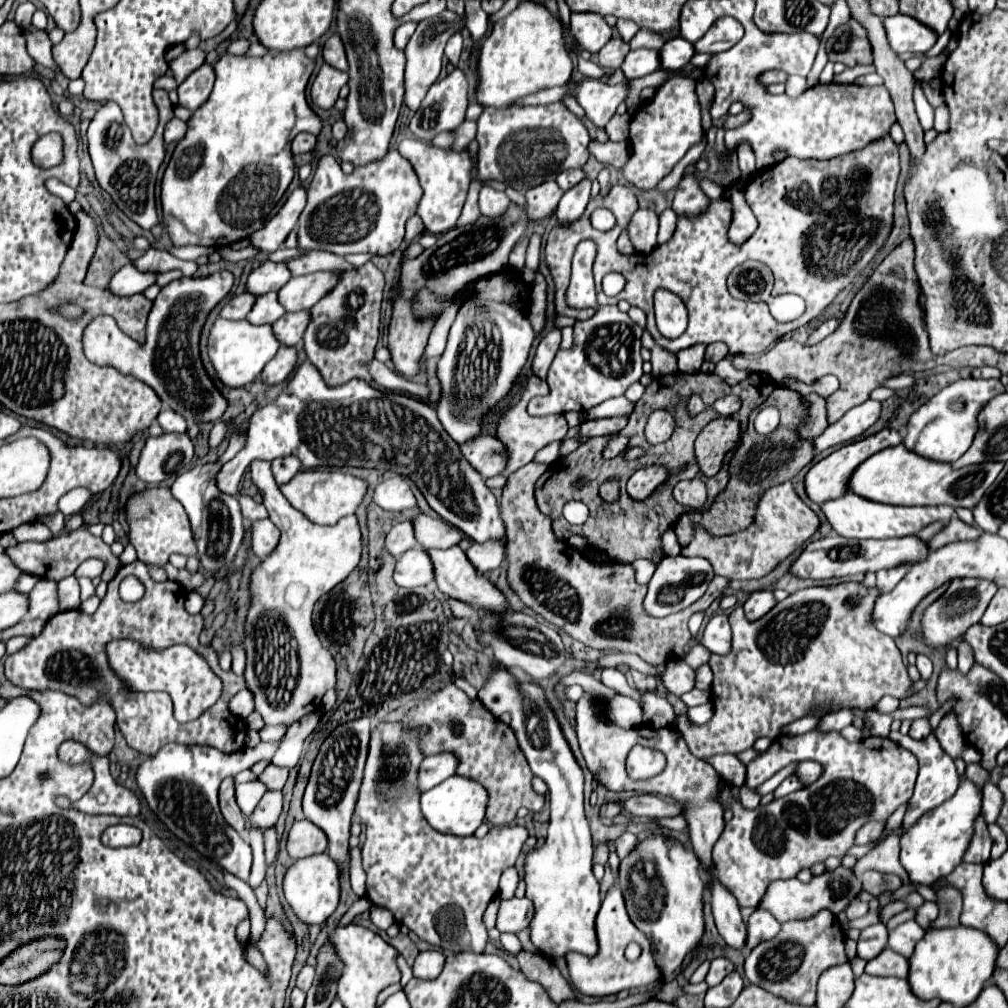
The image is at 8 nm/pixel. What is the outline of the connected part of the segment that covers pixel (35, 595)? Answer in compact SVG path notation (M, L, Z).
M43 577L29 593L29 617L47 621L57 613L57 581L45 581Z

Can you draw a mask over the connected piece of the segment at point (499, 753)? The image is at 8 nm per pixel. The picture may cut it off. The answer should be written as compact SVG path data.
M453 683L435 691L425 703L417 709L409 711L403 719L405 727L427 725L429 733L421 737L421 749L425 755L435 755L439 751L453 751L459 759L457 773L477 779L489 791L487 805L487 821L493 825L509 825L513 823L517 809L527 807L529 811L541 811L545 797L535 793L533 789L533 773L525 755L521 753L515 733L509 725L501 723L493 717L481 701L469 701L469 697L455 687Z

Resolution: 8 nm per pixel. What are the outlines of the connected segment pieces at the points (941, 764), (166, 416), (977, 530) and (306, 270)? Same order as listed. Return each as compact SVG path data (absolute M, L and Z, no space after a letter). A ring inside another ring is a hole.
M891 731L889 739L903 745L911 753L915 753L915 757L919 759L919 777L917 777L915 793L913 793L909 805L907 805L907 811L905 811L905 817L903 817L903 823L901 823L901 833L905 833L911 825L915 825L915 821L919 821L919 817L923 817L923 813L935 809L937 805L941 805L943 801L953 797L953 793L959 787L959 773L955 769L953 759L941 749L941 745L939 745L939 741L935 739L933 733L929 737L925 737L925 739L921 739L921 741L915 741L909 735L901 735L899 731Z
M171 409L161 411L161 413L159 413L159 417L157 417L157 421L159 421L159 425L163 427L163 431L165 431L165 433L173 433L175 429L187 429L185 419L183 419L183 417L179 417L177 413L173 413Z
M953 517L953 519L945 525L945 529L941 529L935 537L929 539L929 547L935 551L935 549L939 549L939 547L943 547L943 545L947 545L947 543L973 541L973 539L977 539L977 537L981 537L981 535L983 535L983 529L981 529L981 527L975 527L975 525L971 527L971 525L963 523L961 519Z
M309 251L301 257L295 257L291 261L287 261L287 267L293 275L309 275L313 271L321 271L321 269L339 269L339 267L349 267L349 263L333 253L325 253L325 251Z

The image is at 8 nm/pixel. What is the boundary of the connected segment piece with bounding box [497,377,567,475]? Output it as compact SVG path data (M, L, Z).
M531 377L523 389L523 395L519 399L519 403L515 403L511 409L505 411L505 415L499 419L497 425L497 437L505 443L507 451L509 451L509 461L507 461L507 469L503 471L503 475L511 475L515 469L527 465L533 455L543 449L545 445L553 443L553 441L563 441L567 435L567 421L563 415L551 415L551 417L531 417L527 413L527 403L529 399L535 395L548 395L550 392L549 385L539 379L539 377Z

